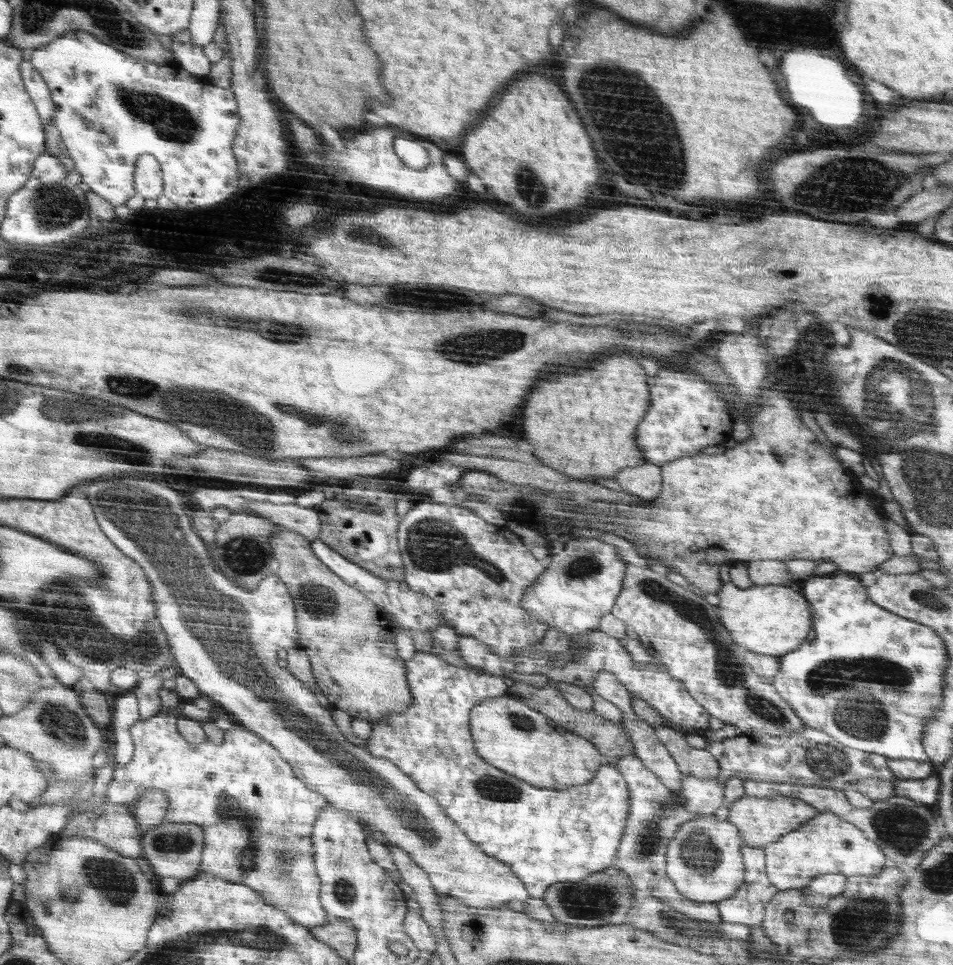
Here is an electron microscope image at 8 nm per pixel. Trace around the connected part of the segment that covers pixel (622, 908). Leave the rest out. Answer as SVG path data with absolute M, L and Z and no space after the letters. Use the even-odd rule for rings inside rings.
M612 866L594 872L578 882L558 882L545 892L544 901L550 908L552 916L570 928L590 926L606 926L606 924L622 924L628 910L633 910L640 898L630 880L621 870ZM612 872L612 874L610 874Z

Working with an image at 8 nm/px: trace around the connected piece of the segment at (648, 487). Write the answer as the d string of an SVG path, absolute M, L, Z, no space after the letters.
M642 464L617 472L616 483L624 493L648 500L658 498L662 492L661 468L654 464Z

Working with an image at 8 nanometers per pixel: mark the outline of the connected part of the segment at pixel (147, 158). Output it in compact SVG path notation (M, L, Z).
M142 155L137 162L137 194L144 199L158 200L165 194L165 172L161 162L154 155Z

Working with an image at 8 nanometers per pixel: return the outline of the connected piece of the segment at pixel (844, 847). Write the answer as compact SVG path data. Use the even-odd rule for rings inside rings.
M833 812L818 813L813 819L804 823L800 828L781 836L777 842L767 844L764 848L766 868L769 880L780 890L805 888L809 882L818 875L843 874L847 877L856 875L877 875L886 864L886 855L880 850L879 845L862 832L855 824L846 822Z

